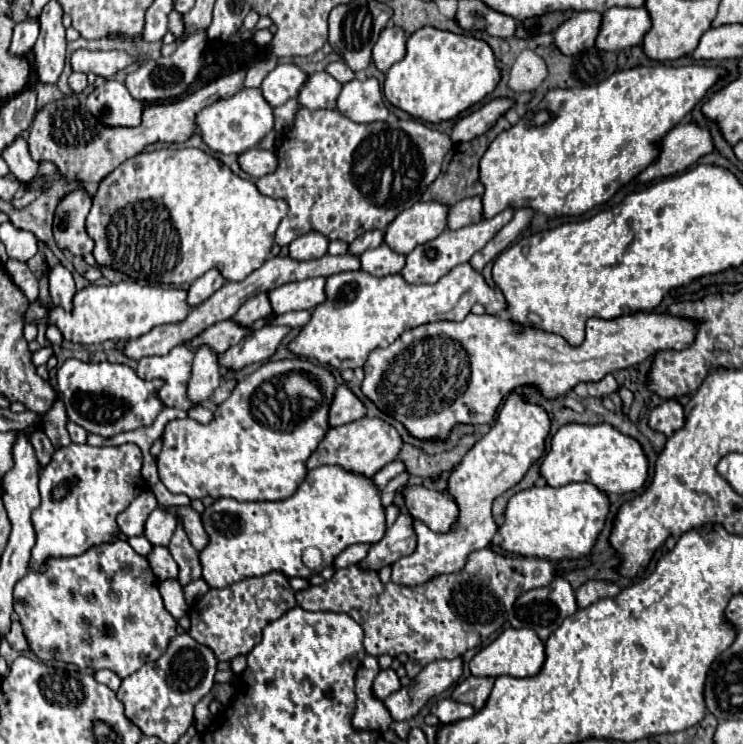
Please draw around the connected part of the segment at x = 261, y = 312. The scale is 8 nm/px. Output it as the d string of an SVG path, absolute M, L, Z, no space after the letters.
M260 293L260 295L254 295L250 301L246 301L238 309L238 313L234 315L234 321L242 327L250 327L254 321L264 319L270 313L272 313L272 309L270 309L270 301L268 301L266 293Z

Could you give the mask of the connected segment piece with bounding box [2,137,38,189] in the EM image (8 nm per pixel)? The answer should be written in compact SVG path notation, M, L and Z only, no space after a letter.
M16 137L16 141L4 149L2 159L8 163L10 173L16 177L16 181L24 185L24 189L30 189L30 185L38 177L38 163L32 161L28 153L28 143L22 137Z

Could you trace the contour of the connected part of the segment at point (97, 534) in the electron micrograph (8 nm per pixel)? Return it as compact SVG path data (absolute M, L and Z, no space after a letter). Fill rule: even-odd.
M70 443L68 447L60 447L54 451L52 461L44 467L40 475L40 495L42 503L32 511L32 523L36 531L36 545L32 547L30 555L30 569L36 573L46 571L48 559L64 559L82 555L94 545L114 541L118 527L114 525L114 517L130 505L130 501L148 489L148 483L140 475L142 467L142 451L134 443L126 443L120 447L90 447Z

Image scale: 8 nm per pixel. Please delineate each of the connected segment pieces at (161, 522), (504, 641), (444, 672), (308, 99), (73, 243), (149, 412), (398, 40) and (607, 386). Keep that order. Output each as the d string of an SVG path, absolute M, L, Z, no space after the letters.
M156 507L144 523L144 537L152 543L152 545L166 545L170 543L170 537L176 529L176 517L170 511L164 511L160 507Z
M506 629L494 643L478 651L470 661L470 673L474 677L500 677L500 675L512 675L512 677L532 677L536 675L544 665L544 641L538 639L538 635L532 629Z
M440 659L426 665L408 687L392 693L384 705L394 721L412 719L432 697L452 687L462 675L462 659Z
M326 71L310 73L298 95L298 105L308 109L336 109L338 89L342 89L342 83L334 81Z
M78 187L60 201L54 217L54 237L58 247L68 249L78 257L90 253L94 247L94 241L90 241L84 227L90 201L92 197L82 187Z
M68 359L58 369L58 391L62 391L68 419L84 427L88 433L102 437L152 425L164 409L164 403L158 397L162 385L162 379L140 379L134 369L122 363L84 363L78 359Z
M386 27L372 49L372 61L382 73L386 73L404 55L406 55L406 33L398 27Z
M606 375L604 379L596 381L596 383L588 383L588 391L592 397L604 397L604 395L610 395L618 389L618 383L612 375Z

